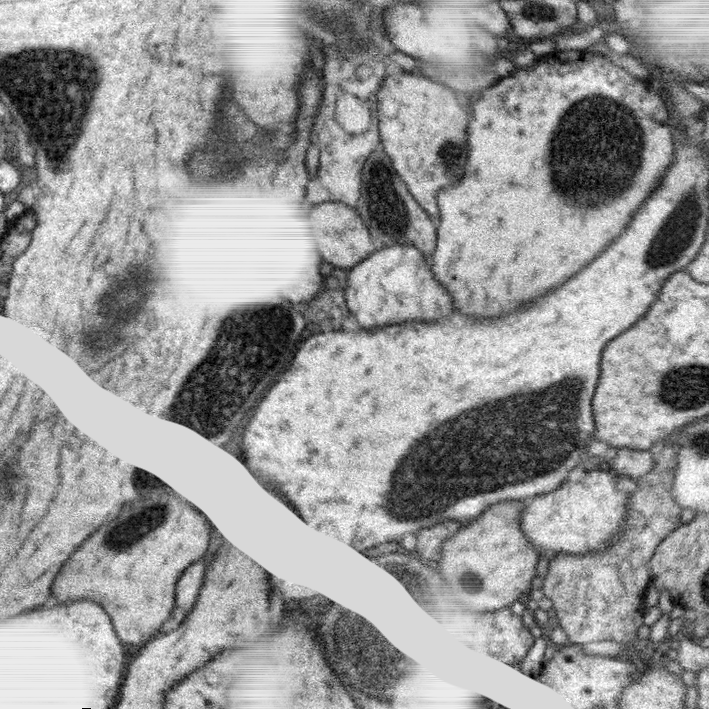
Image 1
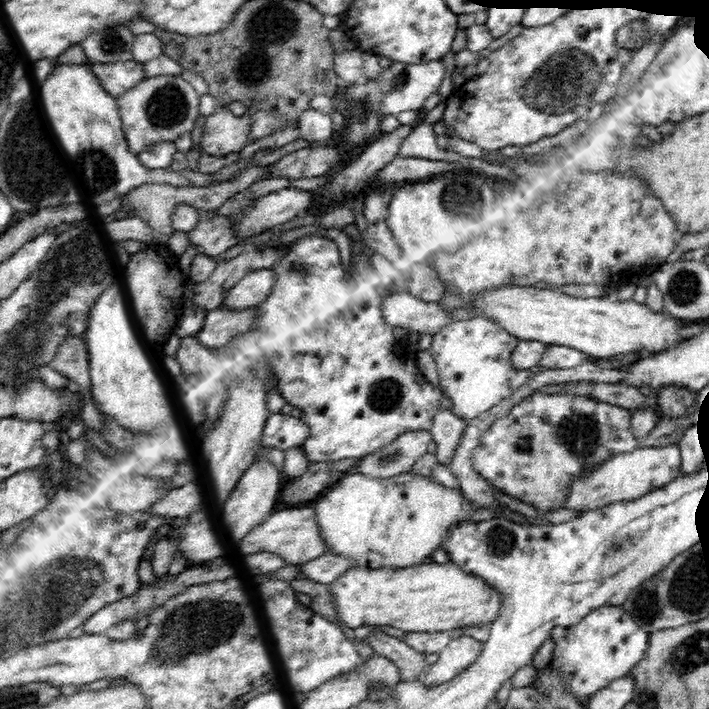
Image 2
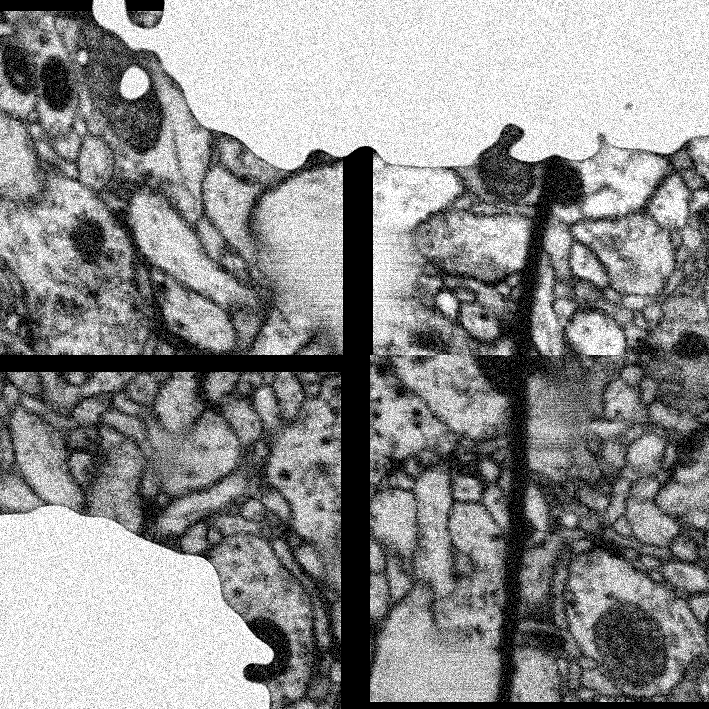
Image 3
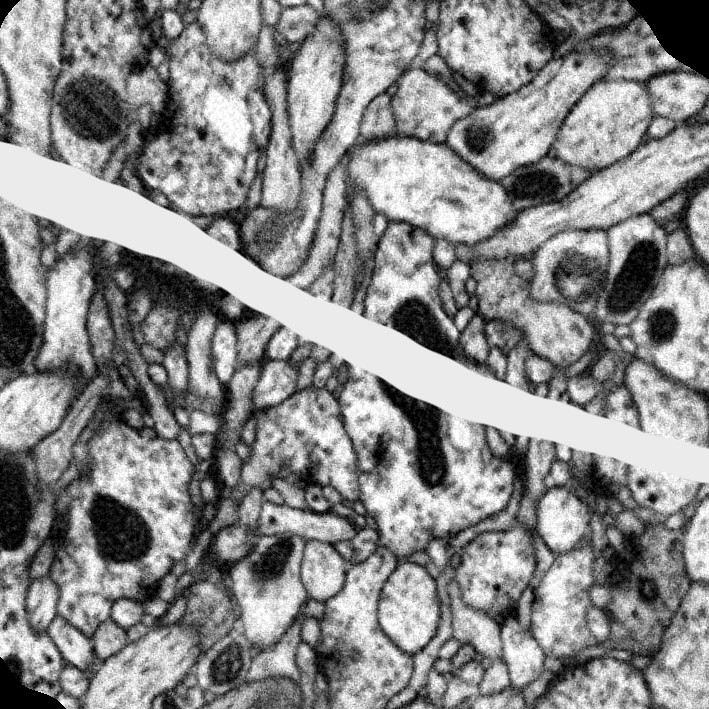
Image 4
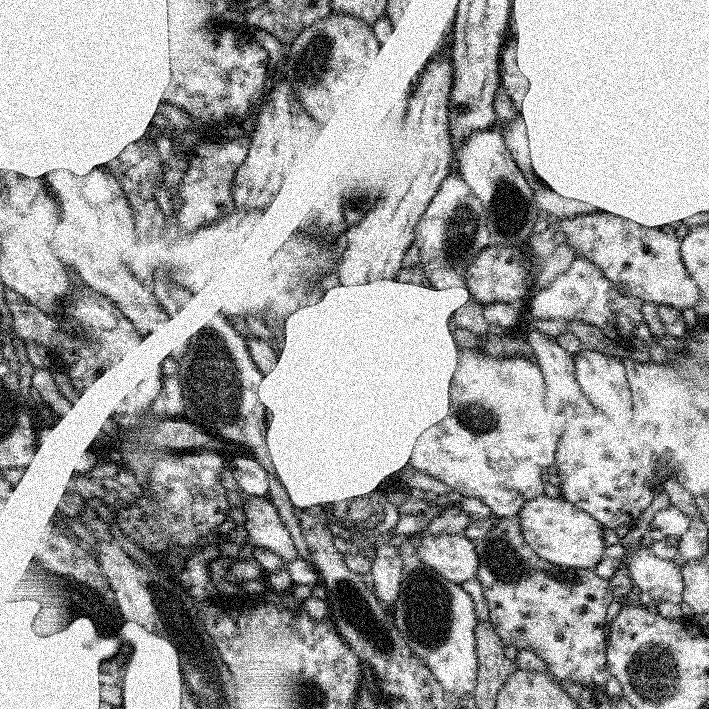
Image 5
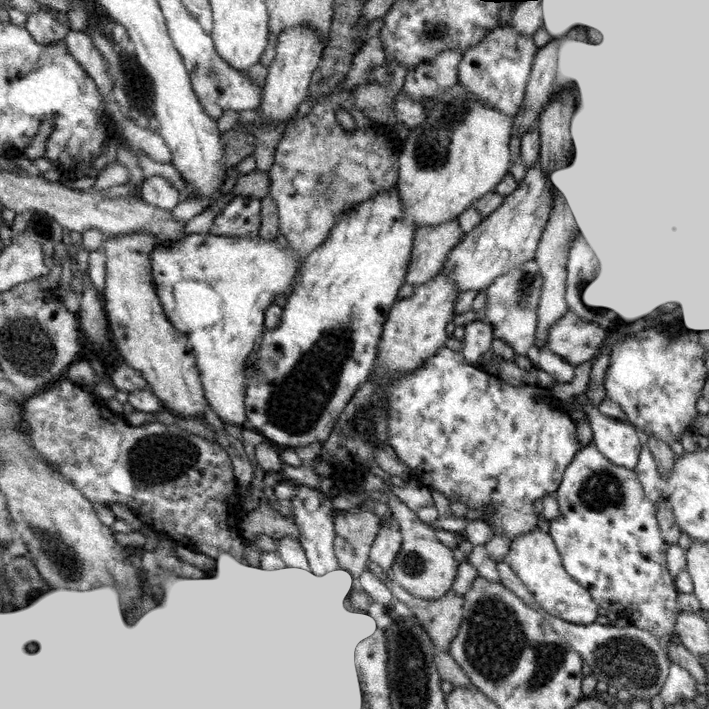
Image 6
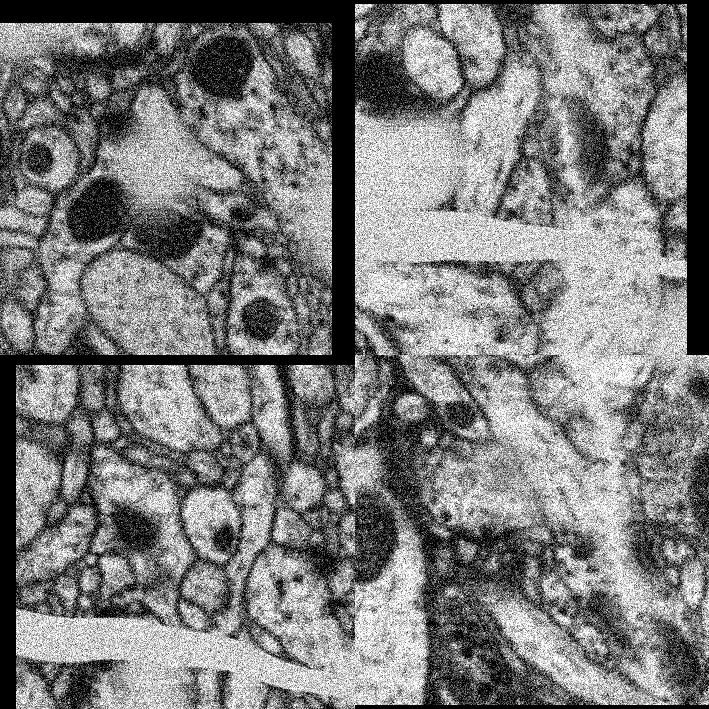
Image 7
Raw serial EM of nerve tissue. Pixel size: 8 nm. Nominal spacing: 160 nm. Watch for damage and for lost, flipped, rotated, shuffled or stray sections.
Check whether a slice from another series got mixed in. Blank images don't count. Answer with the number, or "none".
1

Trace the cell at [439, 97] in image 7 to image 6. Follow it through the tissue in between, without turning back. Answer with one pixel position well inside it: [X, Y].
[213, 80]

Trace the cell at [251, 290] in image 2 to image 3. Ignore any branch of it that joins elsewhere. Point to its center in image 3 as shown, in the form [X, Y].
[482, 324]

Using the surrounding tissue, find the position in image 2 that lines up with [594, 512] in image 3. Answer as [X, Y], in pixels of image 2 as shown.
[431, 122]

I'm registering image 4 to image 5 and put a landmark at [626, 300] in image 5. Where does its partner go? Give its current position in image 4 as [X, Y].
[631, 485]

